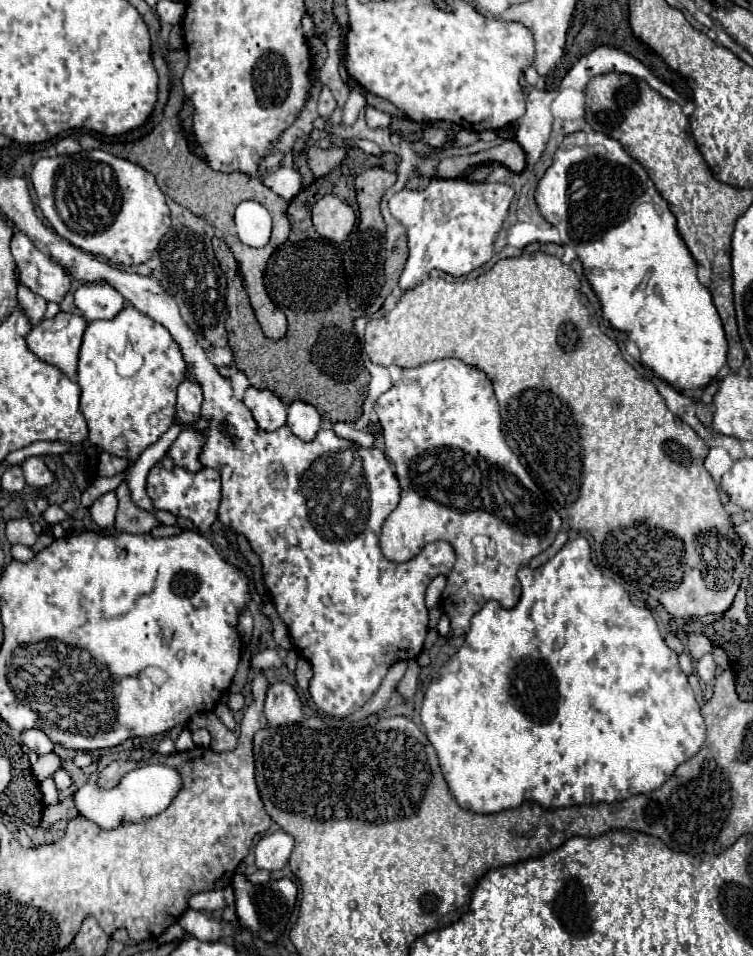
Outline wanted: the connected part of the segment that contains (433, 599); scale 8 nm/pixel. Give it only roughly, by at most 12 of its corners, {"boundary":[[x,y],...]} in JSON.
{"boundary":[[437,575],[427,587],[425,605],[439,603],[447,577]]}

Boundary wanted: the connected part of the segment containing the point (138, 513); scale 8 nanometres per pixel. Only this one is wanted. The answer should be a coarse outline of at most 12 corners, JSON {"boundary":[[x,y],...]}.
{"boundary":[[125,483],[119,501],[115,527],[119,533],[149,533],[159,525],[151,511],[131,501]]}

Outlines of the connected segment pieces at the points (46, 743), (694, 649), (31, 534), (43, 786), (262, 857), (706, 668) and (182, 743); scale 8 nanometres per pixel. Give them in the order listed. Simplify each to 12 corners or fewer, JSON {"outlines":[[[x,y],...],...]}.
{"outlines":[[[41,729],[21,733],[23,743],[37,755],[53,751],[53,743]],[[701,633],[687,637],[687,649],[693,661],[713,651],[711,641]],[[13,519],[7,523],[11,545],[35,545],[37,535],[31,521]],[[53,779],[39,783],[43,803],[57,803],[57,791]],[[285,831],[265,835],[255,847],[255,865],[281,871],[293,851]],[[711,655],[697,663],[697,675],[705,683],[715,679],[715,661]],[[181,731],[175,747],[177,751],[189,751],[195,747],[191,733]]]}

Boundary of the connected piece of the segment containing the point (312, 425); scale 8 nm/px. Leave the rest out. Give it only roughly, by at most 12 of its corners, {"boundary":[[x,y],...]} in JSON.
{"boundary":[[295,401],[287,425],[301,441],[313,441],[321,417],[309,403]]}

